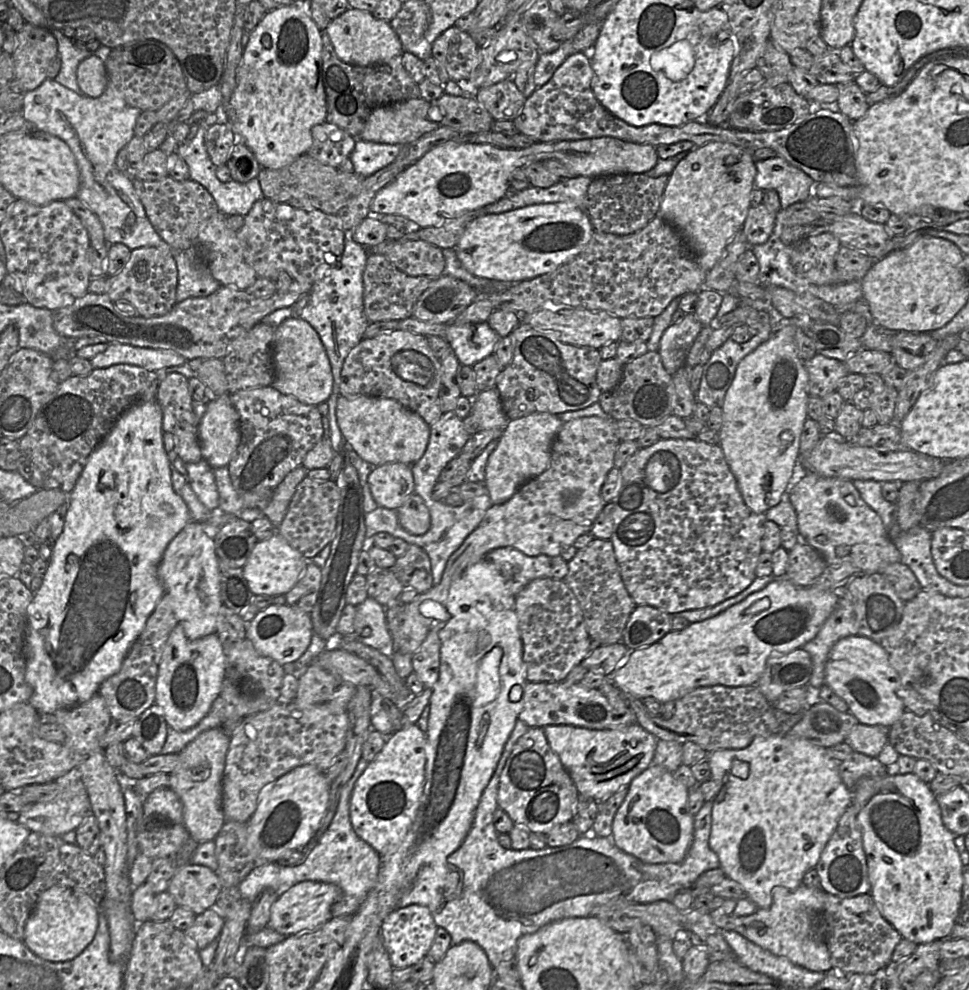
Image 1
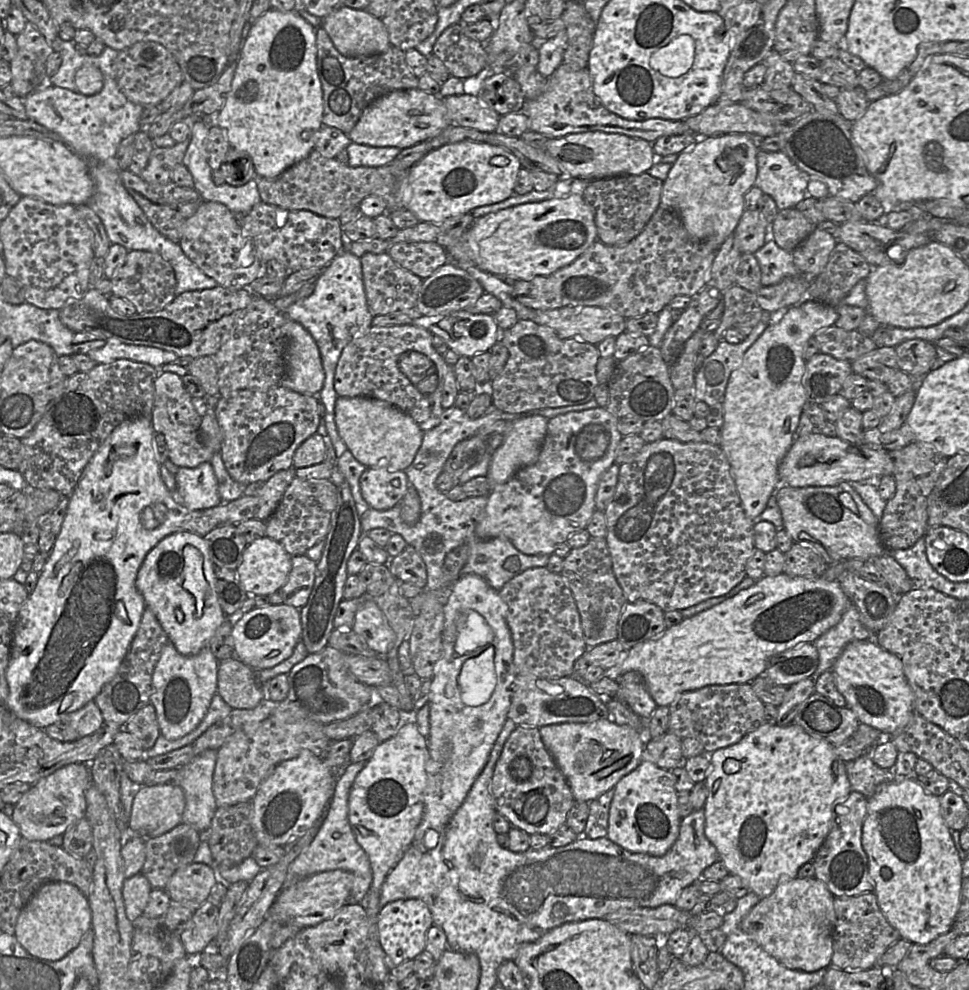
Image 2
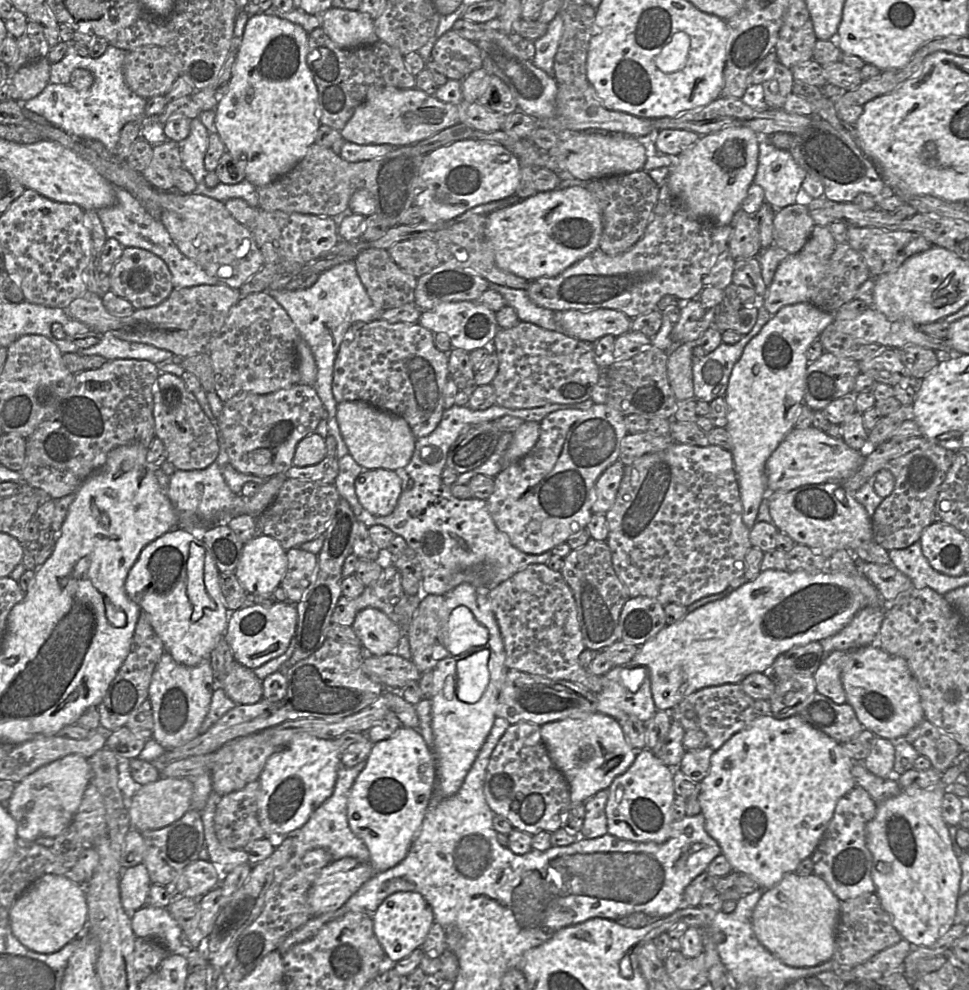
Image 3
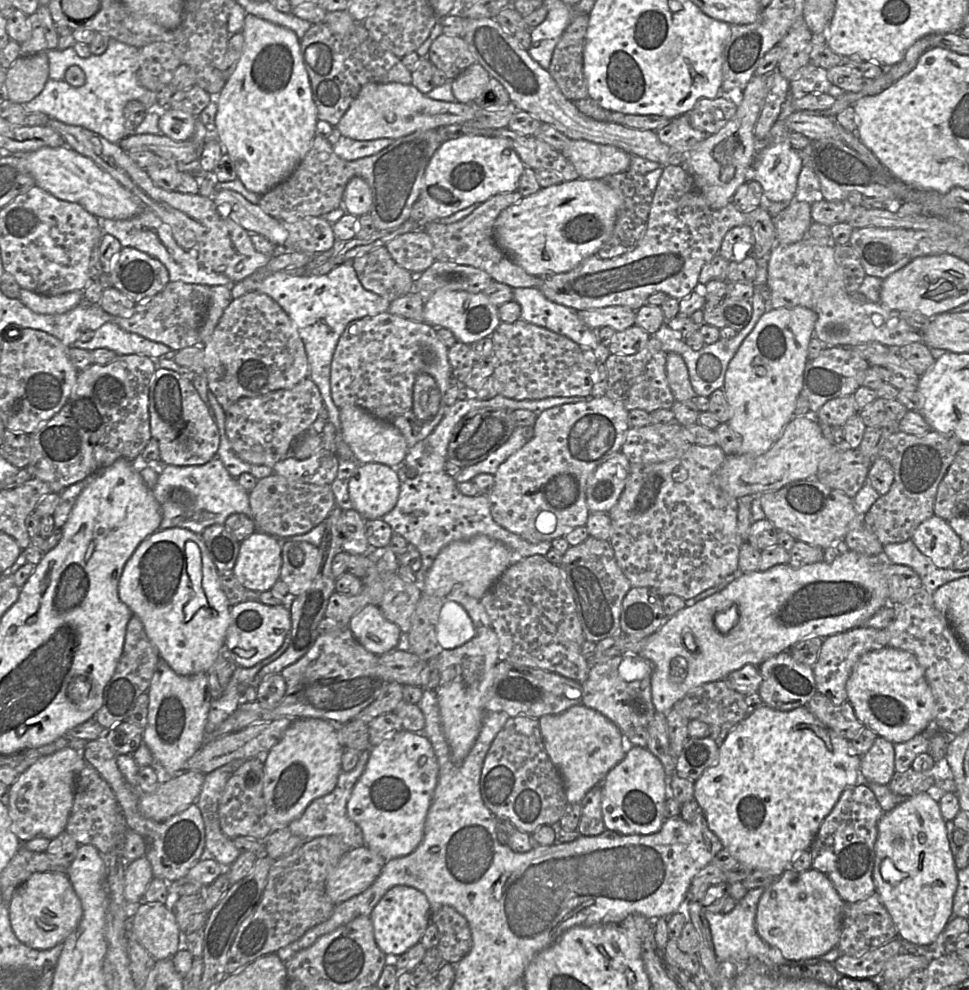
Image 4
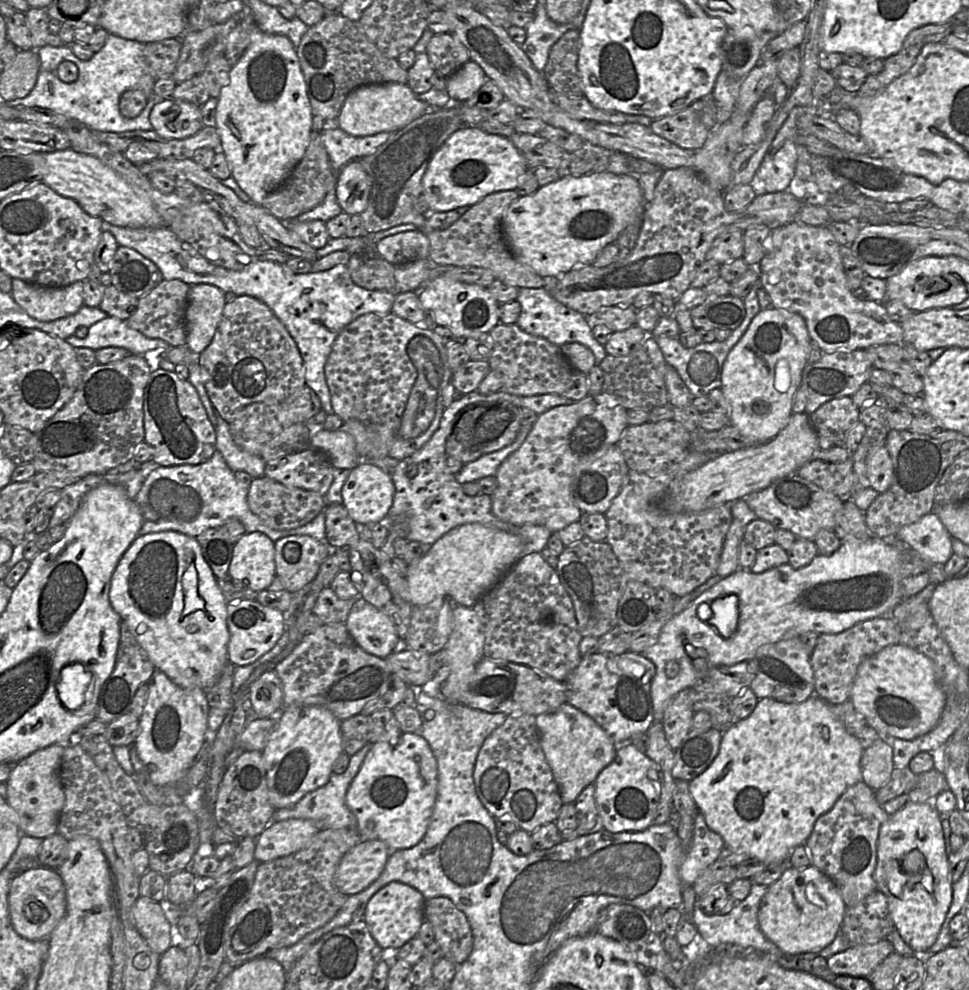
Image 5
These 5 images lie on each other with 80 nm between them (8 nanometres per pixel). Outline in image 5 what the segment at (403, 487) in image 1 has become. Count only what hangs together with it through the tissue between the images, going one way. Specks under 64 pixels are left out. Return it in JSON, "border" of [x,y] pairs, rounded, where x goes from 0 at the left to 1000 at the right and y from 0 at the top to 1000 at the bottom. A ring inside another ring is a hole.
{"border":[[[379,465],[361,477],[354,493],[354,510],[372,531],[398,526],[406,509],[408,492],[405,481]]]}

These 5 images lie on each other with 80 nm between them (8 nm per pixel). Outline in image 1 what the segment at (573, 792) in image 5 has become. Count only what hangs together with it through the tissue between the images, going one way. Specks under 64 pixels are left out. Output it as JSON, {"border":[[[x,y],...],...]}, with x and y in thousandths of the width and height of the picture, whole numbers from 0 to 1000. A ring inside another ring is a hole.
{"border":[[[653,731],[636,737],[614,737],[588,732],[566,732],[560,740],[577,765],[599,804],[621,809],[640,798],[673,772],[679,745]]]}

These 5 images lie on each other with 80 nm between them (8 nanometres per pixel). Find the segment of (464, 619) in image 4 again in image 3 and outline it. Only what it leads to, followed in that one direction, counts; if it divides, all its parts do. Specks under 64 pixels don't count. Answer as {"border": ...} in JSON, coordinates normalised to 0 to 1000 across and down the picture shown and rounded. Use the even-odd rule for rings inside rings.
{"border":[[[479,611],[466,616],[459,633],[458,652],[466,662],[478,661],[488,654],[501,653],[505,646],[502,633]]]}

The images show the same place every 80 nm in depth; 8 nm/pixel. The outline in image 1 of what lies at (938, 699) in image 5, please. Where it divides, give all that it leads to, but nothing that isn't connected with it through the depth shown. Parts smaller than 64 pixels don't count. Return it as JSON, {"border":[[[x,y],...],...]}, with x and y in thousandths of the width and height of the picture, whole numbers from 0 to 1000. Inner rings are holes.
{"border":[[[882,641],[866,645],[856,659],[850,684],[851,691],[874,710],[886,730],[918,735],[935,717],[927,703],[927,680],[908,651],[895,643]]]}

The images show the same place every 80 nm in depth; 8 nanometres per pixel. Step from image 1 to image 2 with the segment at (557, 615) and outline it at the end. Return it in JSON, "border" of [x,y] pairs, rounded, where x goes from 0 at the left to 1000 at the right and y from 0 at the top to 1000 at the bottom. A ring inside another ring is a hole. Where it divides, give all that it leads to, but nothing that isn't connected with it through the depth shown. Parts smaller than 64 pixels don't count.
{"border":[[[563,573],[547,574],[521,589],[515,601],[523,612],[522,628],[527,638],[529,669],[535,681],[556,685],[590,683],[593,668],[604,661],[607,654],[592,603],[581,583],[568,578]]]}

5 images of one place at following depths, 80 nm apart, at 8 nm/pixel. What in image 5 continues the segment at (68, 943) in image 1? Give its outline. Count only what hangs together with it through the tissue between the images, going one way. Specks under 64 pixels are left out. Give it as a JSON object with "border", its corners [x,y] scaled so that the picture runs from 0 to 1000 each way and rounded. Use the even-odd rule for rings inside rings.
{"border":[[[39,875],[15,885],[8,902],[9,925],[14,939],[28,949],[50,948],[68,923],[66,891],[58,878]]]}

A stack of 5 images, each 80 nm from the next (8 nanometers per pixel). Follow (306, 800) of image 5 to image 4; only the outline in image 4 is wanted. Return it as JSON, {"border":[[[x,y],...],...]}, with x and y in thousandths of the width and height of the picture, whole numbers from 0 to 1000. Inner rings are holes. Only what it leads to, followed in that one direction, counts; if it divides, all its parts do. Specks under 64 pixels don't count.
{"border":[[[381,756],[373,759],[366,775],[361,779],[351,780],[346,796],[340,802],[323,808],[309,826],[296,833],[301,842],[312,846],[314,851],[329,844],[347,843],[352,845],[361,858],[377,854],[372,835],[358,822],[358,810],[366,791],[377,777],[381,762]]]}

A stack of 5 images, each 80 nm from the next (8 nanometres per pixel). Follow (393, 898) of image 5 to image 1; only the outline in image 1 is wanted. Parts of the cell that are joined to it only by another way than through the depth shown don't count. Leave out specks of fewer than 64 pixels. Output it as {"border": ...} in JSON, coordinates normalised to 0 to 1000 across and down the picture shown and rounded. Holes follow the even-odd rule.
{"border":[[[425,913],[405,920],[395,930],[393,948],[407,978],[426,977],[442,965],[452,935],[446,922],[437,914]]]}

